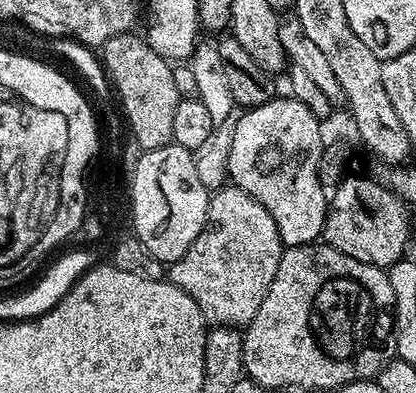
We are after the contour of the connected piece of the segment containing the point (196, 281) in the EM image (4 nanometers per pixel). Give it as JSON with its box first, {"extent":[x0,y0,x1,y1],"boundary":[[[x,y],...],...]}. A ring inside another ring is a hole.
{"extent":[169,187,284,329],"boundary":[[[220,187],[211,195],[207,223],[197,241],[189,245],[185,257],[170,264],[169,282],[197,301],[208,324],[243,329],[257,317],[257,309],[261,309],[261,301],[277,277],[284,250],[277,225],[261,201],[240,187]]]}

